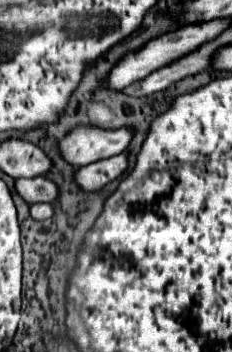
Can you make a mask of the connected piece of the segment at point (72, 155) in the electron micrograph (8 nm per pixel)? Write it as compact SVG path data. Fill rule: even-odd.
M92 126L74 128L70 134L58 140L62 158L74 166L86 166L100 158L110 158L124 152L134 136L132 126L118 130L102 130Z

